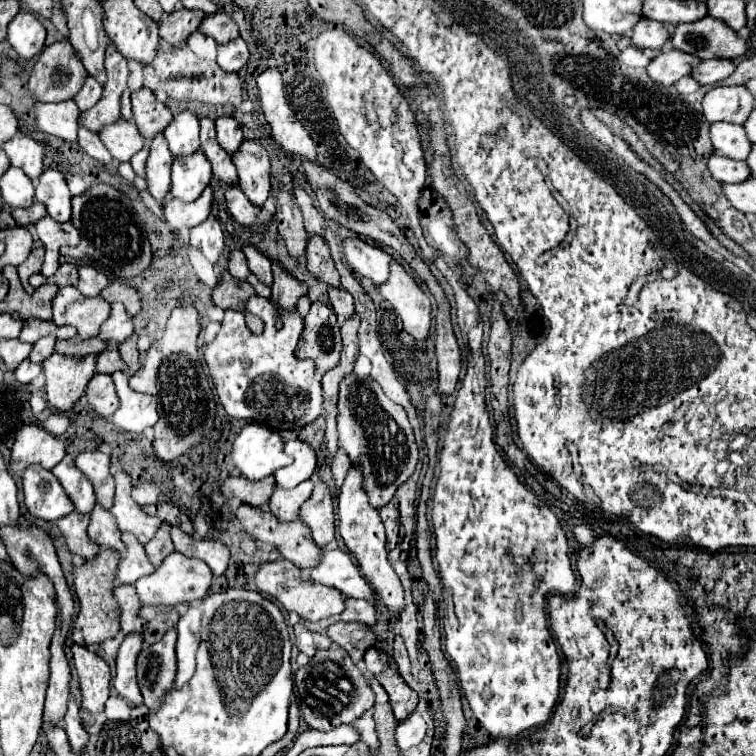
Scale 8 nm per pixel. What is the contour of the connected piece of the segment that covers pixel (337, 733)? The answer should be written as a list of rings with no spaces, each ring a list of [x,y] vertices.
[[[341,725],[333,729],[333,745],[343,745],[343,743],[355,743],[357,741],[357,731],[351,725]]]

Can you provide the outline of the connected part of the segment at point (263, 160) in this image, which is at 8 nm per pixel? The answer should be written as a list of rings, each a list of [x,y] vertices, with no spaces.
[[[243,141],[231,159],[239,173],[239,187],[255,207],[263,207],[271,189],[271,167],[267,151],[255,141]]]

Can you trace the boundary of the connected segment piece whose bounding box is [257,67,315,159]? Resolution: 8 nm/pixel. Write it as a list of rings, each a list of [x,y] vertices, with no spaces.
[[[269,67],[257,77],[257,87],[263,113],[273,131],[273,139],[295,155],[315,159],[315,143],[307,129],[297,121],[285,99],[281,71],[277,67]]]

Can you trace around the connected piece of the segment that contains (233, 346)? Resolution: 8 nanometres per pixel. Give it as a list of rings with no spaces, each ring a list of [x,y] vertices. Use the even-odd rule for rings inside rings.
[[[265,297],[249,299],[249,313],[263,319],[263,333],[255,335],[247,329],[241,311],[227,309],[221,321],[221,331],[211,345],[203,347],[203,355],[213,377],[217,395],[225,411],[235,419],[251,419],[273,431],[299,429],[309,425],[321,415],[321,381],[309,361],[297,361],[295,347],[303,331],[303,321],[297,313],[281,313],[283,329],[275,329],[279,309]]]

